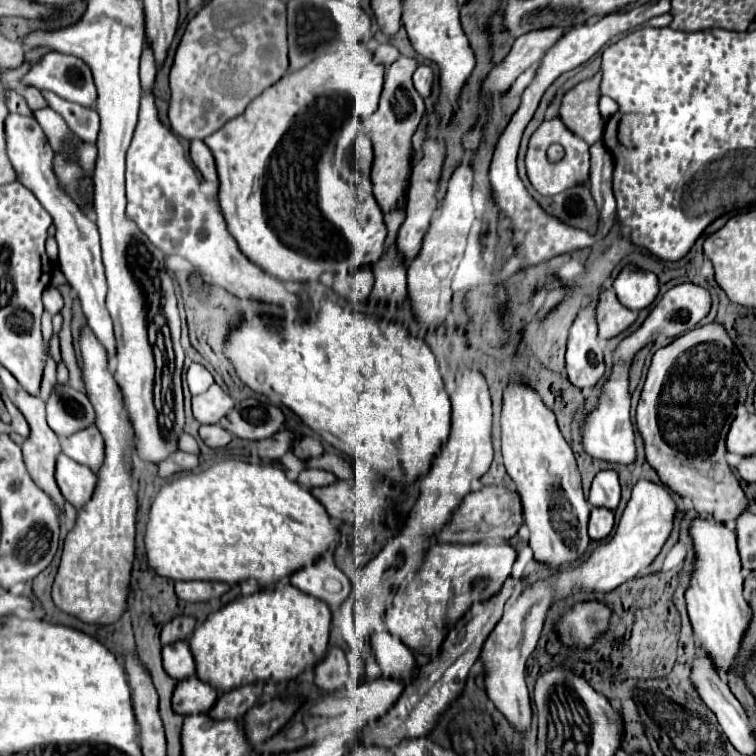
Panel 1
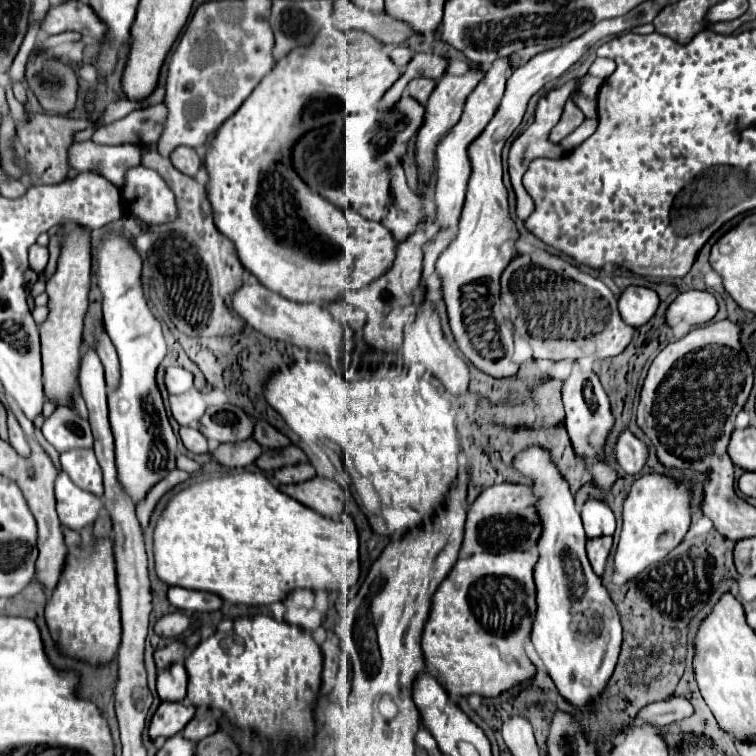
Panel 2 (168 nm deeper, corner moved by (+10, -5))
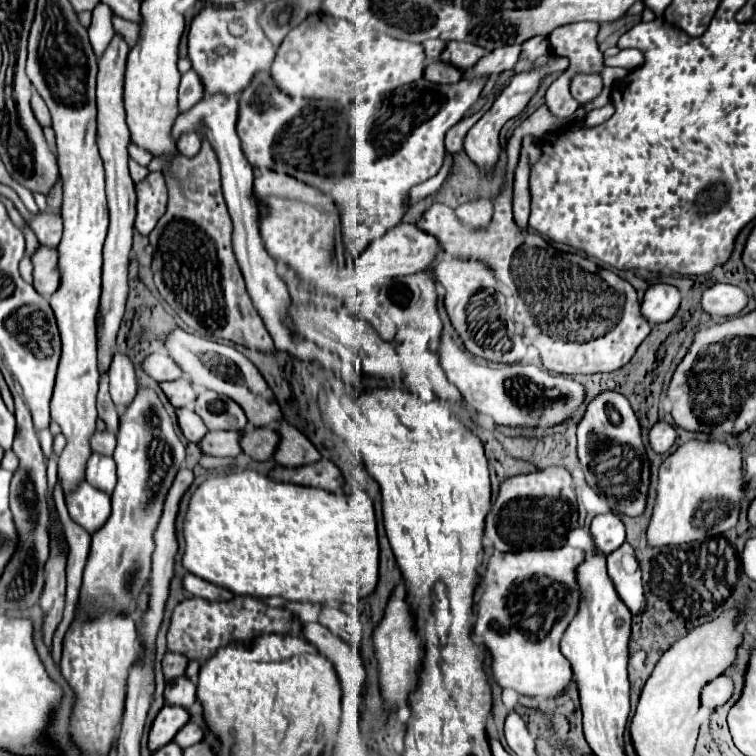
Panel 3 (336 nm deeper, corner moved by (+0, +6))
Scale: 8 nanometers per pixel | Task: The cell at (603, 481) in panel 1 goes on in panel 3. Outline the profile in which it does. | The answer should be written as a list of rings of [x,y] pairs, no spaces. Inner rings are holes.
[[[608,513],[608,515],[596,515],[590,527],[592,539],[594,539],[594,549],[598,555],[610,555],[624,543],[624,525],[618,515]]]

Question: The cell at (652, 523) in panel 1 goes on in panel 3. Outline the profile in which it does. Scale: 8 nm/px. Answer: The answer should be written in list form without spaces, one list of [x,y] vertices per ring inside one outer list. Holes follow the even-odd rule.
[[[692,439],[680,445],[660,467],[658,481],[658,499],[654,507],[652,521],[648,525],[648,543],[650,545],[678,545],[694,539],[706,539],[728,529],[736,527],[740,517],[740,503],[746,493],[746,485],[742,481],[742,447],[728,445],[724,441],[698,441]]]

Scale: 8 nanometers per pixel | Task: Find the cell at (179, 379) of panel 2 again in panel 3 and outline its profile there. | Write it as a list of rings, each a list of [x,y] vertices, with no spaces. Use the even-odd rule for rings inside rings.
[[[150,353],[142,361],[142,369],[156,381],[174,381],[182,377],[182,371],[178,369],[178,365],[174,365],[174,361],[170,361],[166,353]]]

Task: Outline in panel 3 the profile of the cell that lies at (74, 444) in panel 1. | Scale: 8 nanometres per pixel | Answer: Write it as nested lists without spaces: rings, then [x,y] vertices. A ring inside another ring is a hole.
[[[92,453],[88,459],[88,469],[86,469],[86,481],[90,481],[92,487],[112,493],[116,487],[116,465],[112,457],[102,457],[98,453]]]

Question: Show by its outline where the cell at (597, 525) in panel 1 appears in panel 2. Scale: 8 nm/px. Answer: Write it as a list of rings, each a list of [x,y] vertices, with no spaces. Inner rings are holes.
[[[612,536],[588,538],[588,542],[586,542],[588,560],[590,560],[590,564],[598,576],[604,572],[604,564],[606,564],[606,556],[610,552],[610,546],[612,546]]]

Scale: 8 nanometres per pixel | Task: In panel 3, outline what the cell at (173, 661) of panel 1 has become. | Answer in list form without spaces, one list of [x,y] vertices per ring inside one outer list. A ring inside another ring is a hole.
[[[182,675],[178,681],[170,681],[170,685],[166,685],[164,699],[168,705],[190,709],[196,701],[196,685]]]

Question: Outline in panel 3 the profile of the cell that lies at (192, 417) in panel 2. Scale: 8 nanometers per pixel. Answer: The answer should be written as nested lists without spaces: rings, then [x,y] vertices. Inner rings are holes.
[[[186,379],[160,383],[160,389],[164,391],[164,395],[168,397],[168,401],[170,401],[174,407],[192,407],[192,405],[194,405],[196,393],[192,391],[192,387],[190,387],[190,383],[188,383]]]

